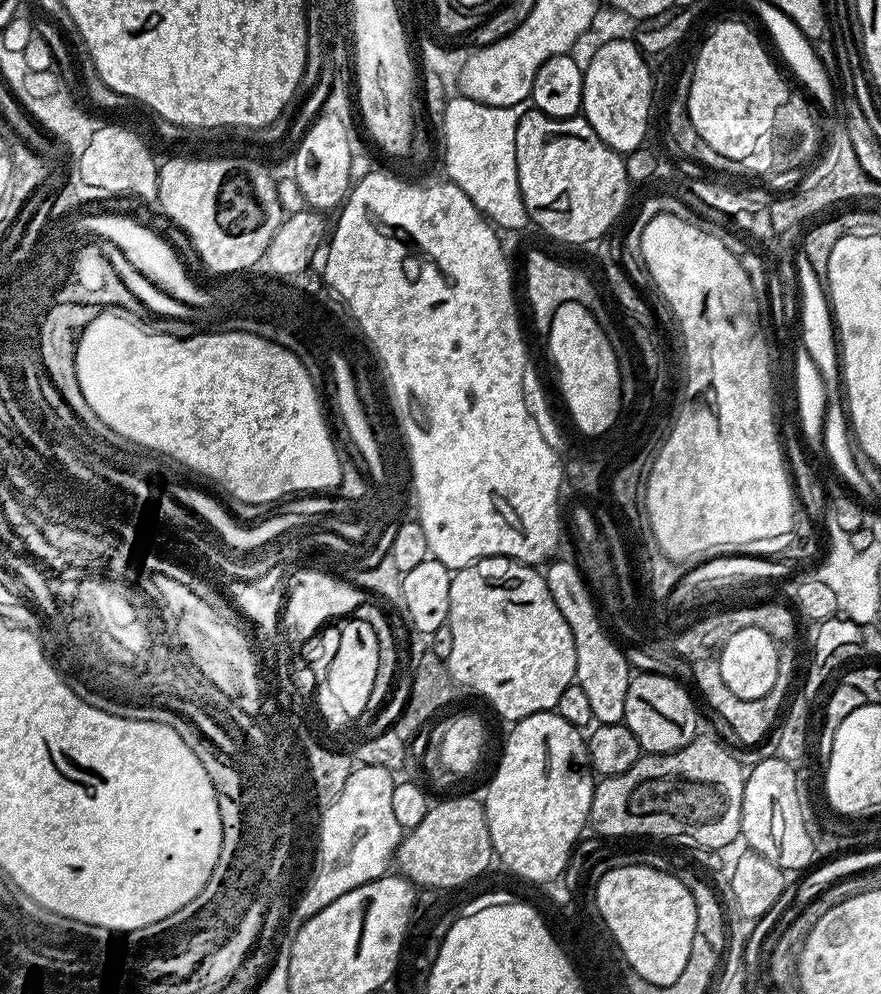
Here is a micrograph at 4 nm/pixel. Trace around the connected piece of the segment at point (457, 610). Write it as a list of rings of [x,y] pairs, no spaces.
[[[483,556],[481,560],[469,562],[465,568],[455,569],[450,582],[446,627],[454,637],[450,658],[446,662],[450,675],[461,689],[469,688],[488,700],[489,706],[507,722],[553,711],[566,686],[575,681],[574,634],[570,634],[562,610],[558,610],[558,602],[554,602],[546,586],[543,571],[533,565],[511,560],[508,556]]]

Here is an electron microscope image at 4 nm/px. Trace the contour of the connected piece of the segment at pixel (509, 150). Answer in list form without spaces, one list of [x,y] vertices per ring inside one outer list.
[[[462,95],[455,99],[447,101],[442,131],[447,179],[457,184],[497,229],[529,227],[530,217],[518,186],[516,165],[518,122],[530,110],[529,101],[514,106],[486,106]]]

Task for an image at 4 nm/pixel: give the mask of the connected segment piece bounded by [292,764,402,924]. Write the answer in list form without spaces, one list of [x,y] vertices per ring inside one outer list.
[[[361,764],[353,767],[350,778],[346,778],[346,786],[342,786],[342,794],[338,794],[326,814],[319,817],[314,875],[308,882],[306,894],[296,900],[292,915],[301,924],[336,898],[341,898],[342,894],[378,879],[389,871],[390,861],[395,857],[396,847],[402,839],[398,818],[394,818],[396,783],[393,773],[380,765]]]

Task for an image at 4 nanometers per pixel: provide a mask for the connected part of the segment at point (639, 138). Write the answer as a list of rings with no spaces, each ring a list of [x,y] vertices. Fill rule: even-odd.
[[[631,39],[608,40],[592,57],[588,64],[583,65],[584,89],[582,115],[588,125],[606,142],[615,152],[627,154],[641,147],[648,136],[648,115],[652,112],[652,72],[644,61],[645,53]]]

